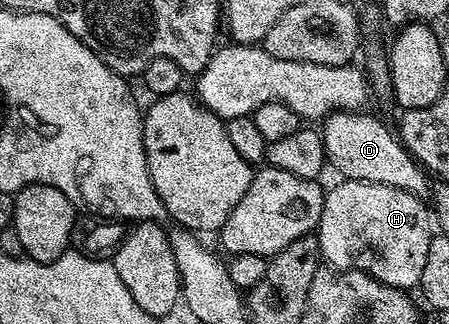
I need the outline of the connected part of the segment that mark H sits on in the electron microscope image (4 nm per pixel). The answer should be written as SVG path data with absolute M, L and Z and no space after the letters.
M339 180L332 190L328 189L324 193L317 237L319 253L328 267L337 270L360 270L379 282L396 286L398 290L410 291L411 286L419 286L425 272L425 256L429 256L429 244L433 237L433 214L424 199L407 190L376 182Z

